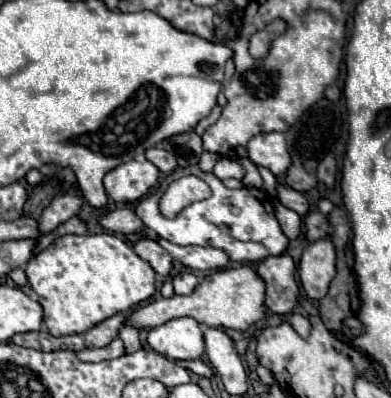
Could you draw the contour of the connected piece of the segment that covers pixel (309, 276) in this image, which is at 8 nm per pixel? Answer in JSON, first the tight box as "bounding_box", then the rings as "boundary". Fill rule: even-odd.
{"bounding_box":[299,235,335,299],"boundary":[[[329,235],[311,243],[303,251],[299,277],[307,297],[321,299],[327,295],[329,283],[335,277],[335,247]]]}

